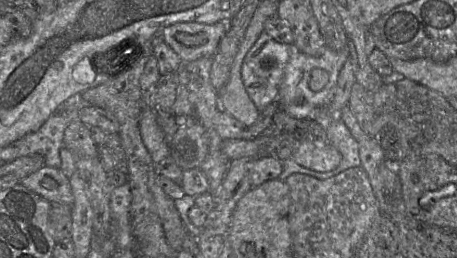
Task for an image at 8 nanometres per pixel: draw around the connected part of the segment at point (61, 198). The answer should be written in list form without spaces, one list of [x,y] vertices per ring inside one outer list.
[[[44,166],[24,178],[21,184],[51,204],[63,204],[71,207],[74,204],[69,177],[60,168]]]

